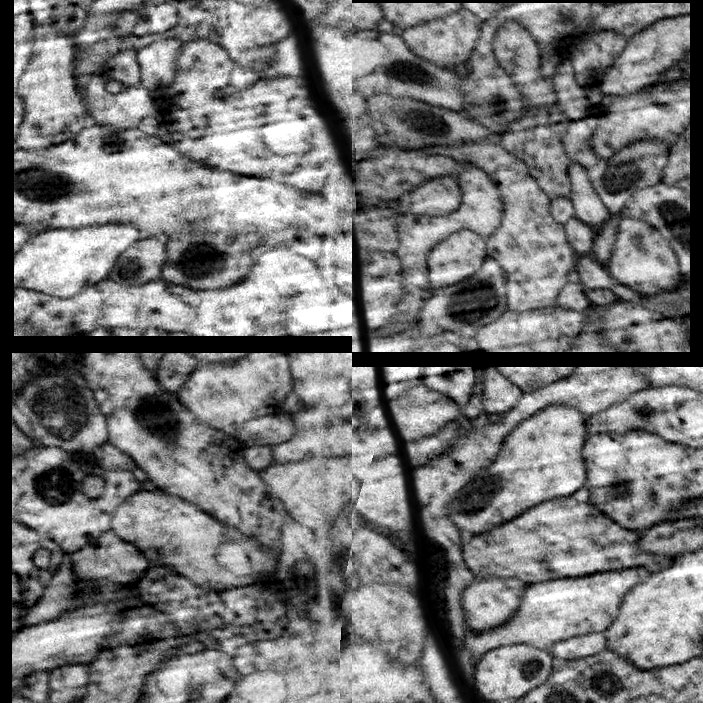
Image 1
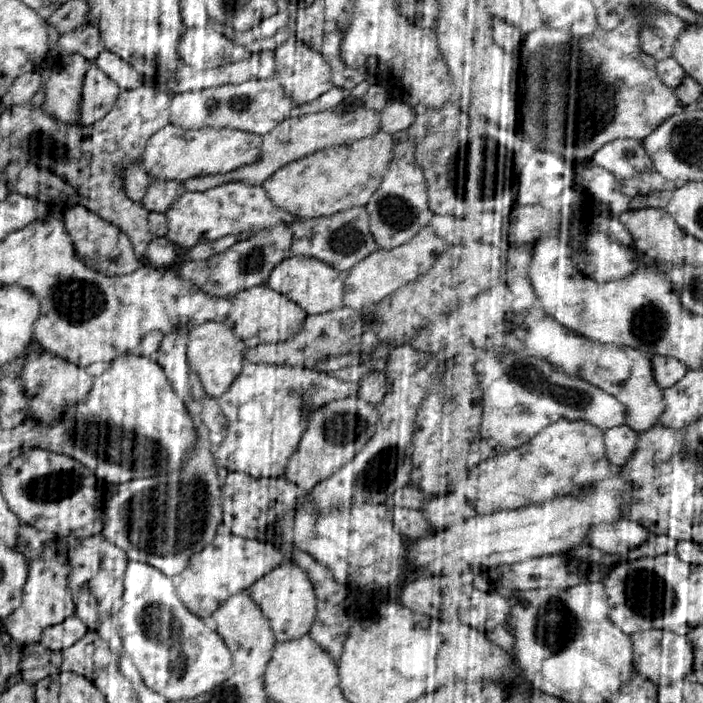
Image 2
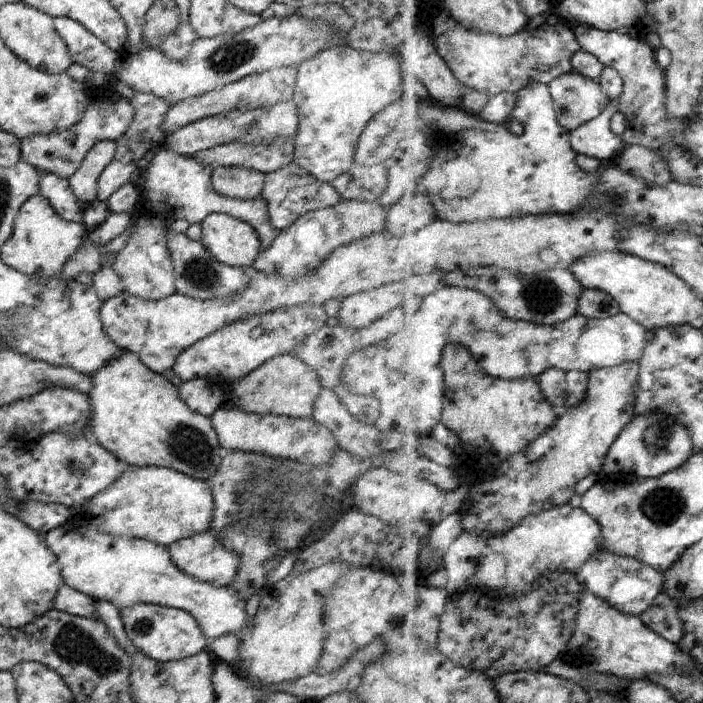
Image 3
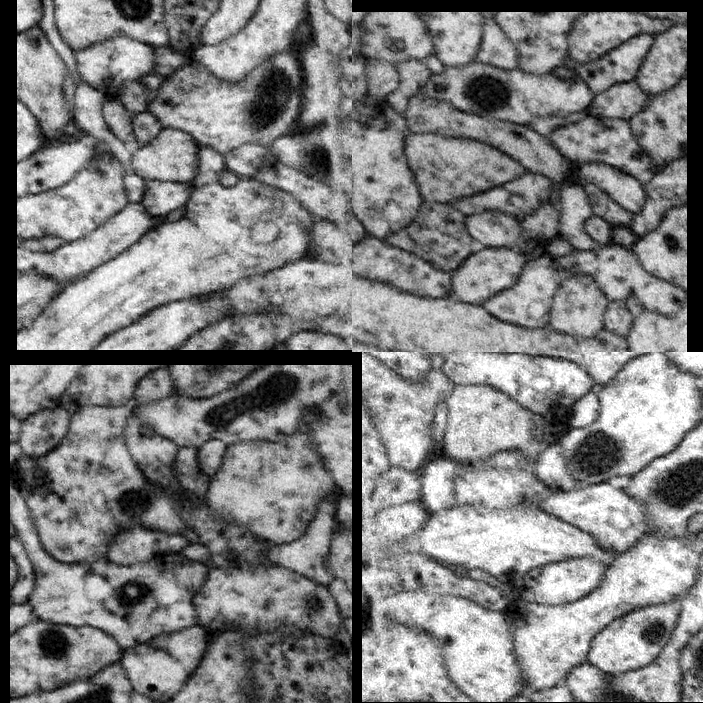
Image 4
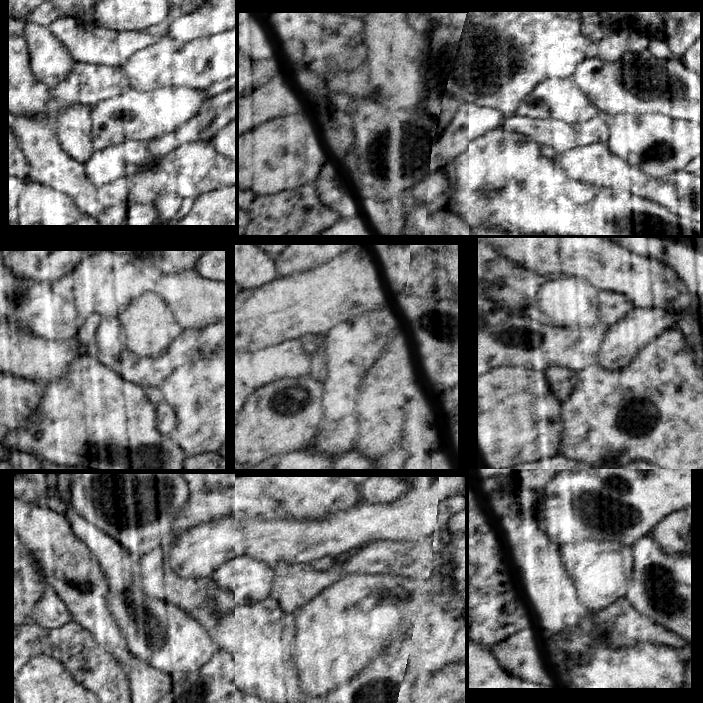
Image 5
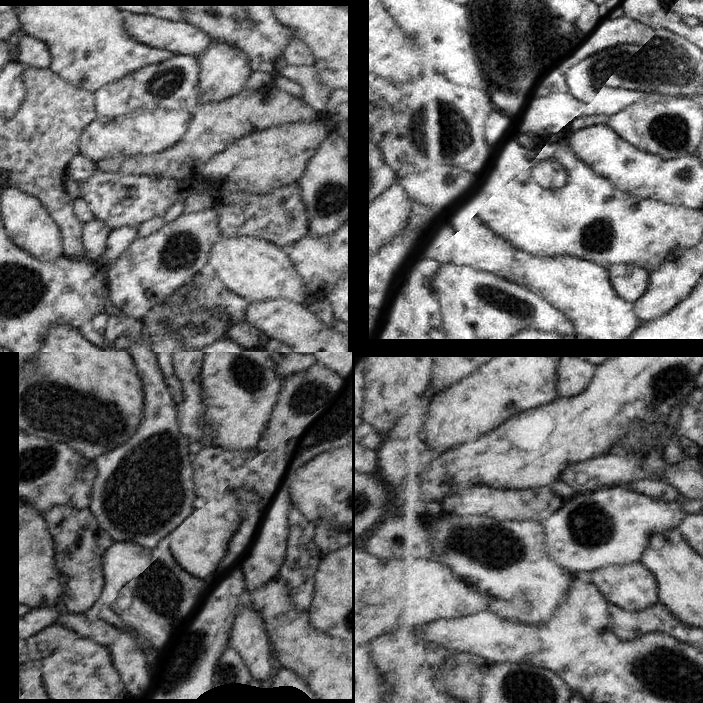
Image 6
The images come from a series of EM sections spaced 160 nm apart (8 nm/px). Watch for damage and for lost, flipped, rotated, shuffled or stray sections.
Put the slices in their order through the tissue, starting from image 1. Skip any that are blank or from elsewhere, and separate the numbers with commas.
1, 3, 4, 5, 2, 6

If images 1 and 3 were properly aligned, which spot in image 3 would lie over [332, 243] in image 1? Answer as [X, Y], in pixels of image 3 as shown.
[406, 282]

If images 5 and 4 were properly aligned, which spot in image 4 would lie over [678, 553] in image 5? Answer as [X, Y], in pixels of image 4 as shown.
[90, 664]

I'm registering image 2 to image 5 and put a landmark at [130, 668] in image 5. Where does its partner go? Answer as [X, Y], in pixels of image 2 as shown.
[151, 688]

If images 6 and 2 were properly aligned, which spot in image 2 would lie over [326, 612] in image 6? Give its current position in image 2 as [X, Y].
[355, 683]

